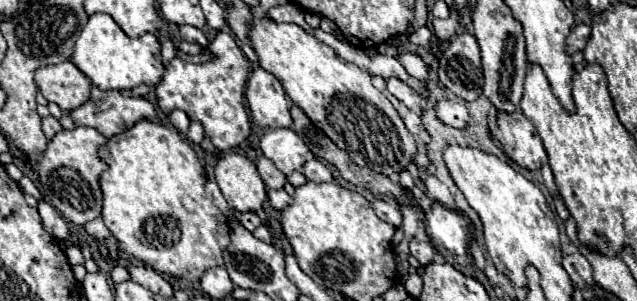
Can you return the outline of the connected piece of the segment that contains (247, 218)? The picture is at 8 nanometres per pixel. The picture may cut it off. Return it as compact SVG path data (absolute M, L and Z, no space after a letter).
M244 212L244 214L236 214L238 216L238 222L246 228L246 230L254 230L256 226L260 226L262 224L262 220L254 214L254 212Z

